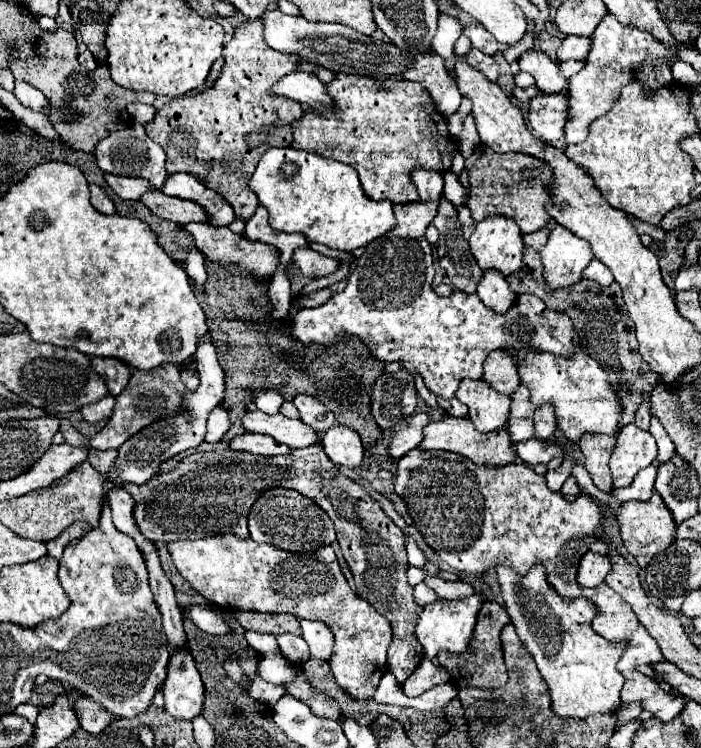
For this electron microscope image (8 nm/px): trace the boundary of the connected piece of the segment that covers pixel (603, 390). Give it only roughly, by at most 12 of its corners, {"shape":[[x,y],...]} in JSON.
{"shape":[[509,349],[533,405],[551,403],[569,441],[613,435],[621,419],[607,373],[573,359]]}

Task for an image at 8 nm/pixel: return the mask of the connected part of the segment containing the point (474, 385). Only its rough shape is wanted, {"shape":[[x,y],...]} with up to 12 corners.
{"shape":[[463,379],[455,397],[481,433],[509,417],[511,397],[485,379]]}

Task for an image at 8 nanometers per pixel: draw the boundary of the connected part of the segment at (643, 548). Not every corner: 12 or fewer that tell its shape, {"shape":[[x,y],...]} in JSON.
{"shape":[[657,493],[617,509],[621,539],[641,569],[675,539]]}

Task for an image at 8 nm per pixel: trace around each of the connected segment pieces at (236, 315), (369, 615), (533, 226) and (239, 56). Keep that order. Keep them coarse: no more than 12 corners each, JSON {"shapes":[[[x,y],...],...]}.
{"shapes":[[[207,261],[195,295],[227,373],[225,441],[257,391],[317,397],[365,447],[385,363],[359,337],[303,345],[267,281]],[[175,541],[181,577],[223,611],[291,613],[335,635],[329,665],[373,697],[391,625],[331,547]],[[477,145],[465,161],[473,221],[547,229],[551,167]],[[239,23],[213,87],[163,105],[145,131],[169,175],[195,175],[247,221],[271,147],[303,109],[269,93],[299,69]]]}

